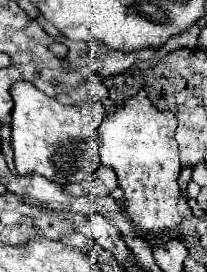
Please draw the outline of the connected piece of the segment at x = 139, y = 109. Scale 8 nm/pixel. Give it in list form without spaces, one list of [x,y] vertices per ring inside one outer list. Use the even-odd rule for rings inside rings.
[[[141,89],[113,113],[107,113],[99,129],[101,163],[117,173],[119,185],[125,191],[127,213],[137,227],[157,237],[159,233],[173,231],[181,219],[191,217],[191,207],[181,197],[177,185],[181,161],[173,139],[177,129],[177,117],[173,113],[159,111]]]

